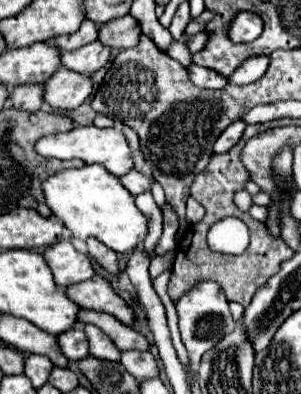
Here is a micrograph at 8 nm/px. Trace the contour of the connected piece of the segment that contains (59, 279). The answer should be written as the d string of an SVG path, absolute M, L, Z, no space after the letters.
M65 239L57 241L55 245L45 249L43 257L47 259L47 265L53 271L57 287L61 287L61 289L67 289L69 285L87 281L89 277L95 275L89 255L79 253L71 245L71 241L65 241Z

